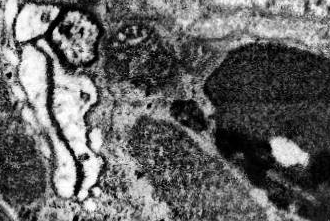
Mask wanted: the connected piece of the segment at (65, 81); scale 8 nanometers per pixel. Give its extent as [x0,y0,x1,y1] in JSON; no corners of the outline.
[35,37,105,201]

